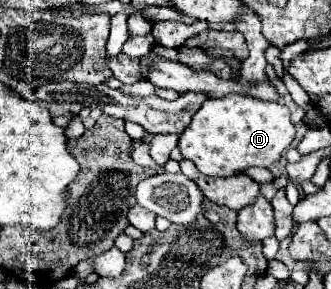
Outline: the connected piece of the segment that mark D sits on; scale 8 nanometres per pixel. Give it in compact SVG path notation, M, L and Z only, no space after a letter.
M226 95L218 99L206 99L202 103L202 107L194 113L188 129L180 135L178 147L182 157L190 159L198 167L198 171L202 171L204 175L230 177L248 167L272 167L280 159L280 155L292 145L294 135L296 135L296 129L290 121L288 107L276 101L262 101L246 95Z

